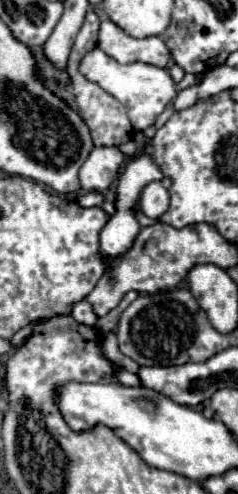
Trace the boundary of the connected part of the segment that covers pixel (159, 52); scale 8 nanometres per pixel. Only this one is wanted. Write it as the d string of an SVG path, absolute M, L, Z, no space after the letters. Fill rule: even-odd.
M111 20L101 22L99 48L121 64L145 62L159 68L167 68L169 62L169 48L159 36L149 36L143 40L131 38Z

